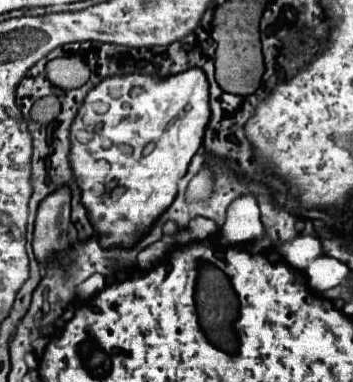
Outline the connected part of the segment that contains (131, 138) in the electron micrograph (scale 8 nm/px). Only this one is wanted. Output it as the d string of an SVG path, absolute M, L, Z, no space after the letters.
M187 69L183 73L177 73L177 75L171 75L171 77L157 77L157 75L139 75L139 73L133 73L133 75L123 75L123 77L107 77L103 79L95 91L89 91L89 95L85 97L73 125L71 125L71 167L73 167L73 173L77 177L77 183L81 187L81 201L89 213L89 219L95 227L95 235L101 243L101 247L113 247L113 245L119 245L119 247L131 247L137 237L141 233L145 233L153 221L173 203L175 195L177 195L177 183L179 179L185 175L187 171L187 165L191 161L191 157L197 153L197 149L201 147L203 143L203 133L205 133L205 127L209 123L209 83L207 83L207 75L203 69Z

